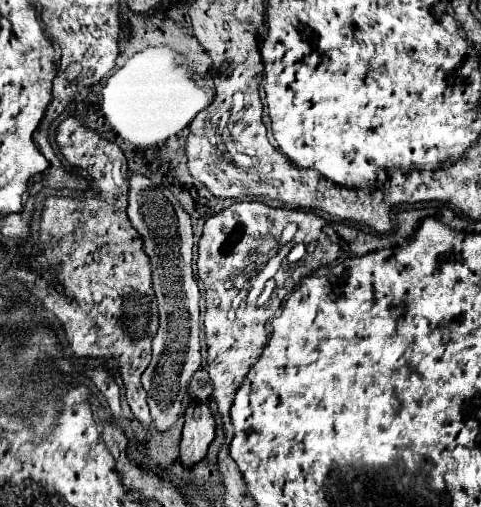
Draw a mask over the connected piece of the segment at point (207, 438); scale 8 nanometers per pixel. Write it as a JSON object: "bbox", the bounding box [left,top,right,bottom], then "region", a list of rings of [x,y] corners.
{"bbox":[181,403,215,465],"region":[[[191,403],[185,411],[185,427],[181,439],[183,465],[195,465],[207,453],[209,443],[215,437],[215,419],[205,403]]]}

